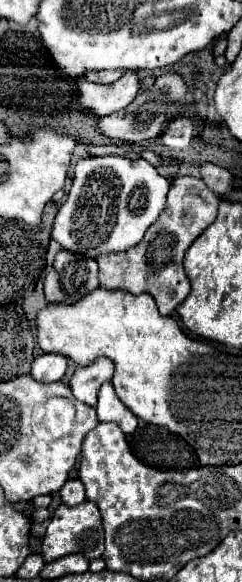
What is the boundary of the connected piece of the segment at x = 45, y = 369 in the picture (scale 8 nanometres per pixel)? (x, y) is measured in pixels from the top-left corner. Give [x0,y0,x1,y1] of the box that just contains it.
[32,354,68,382]

